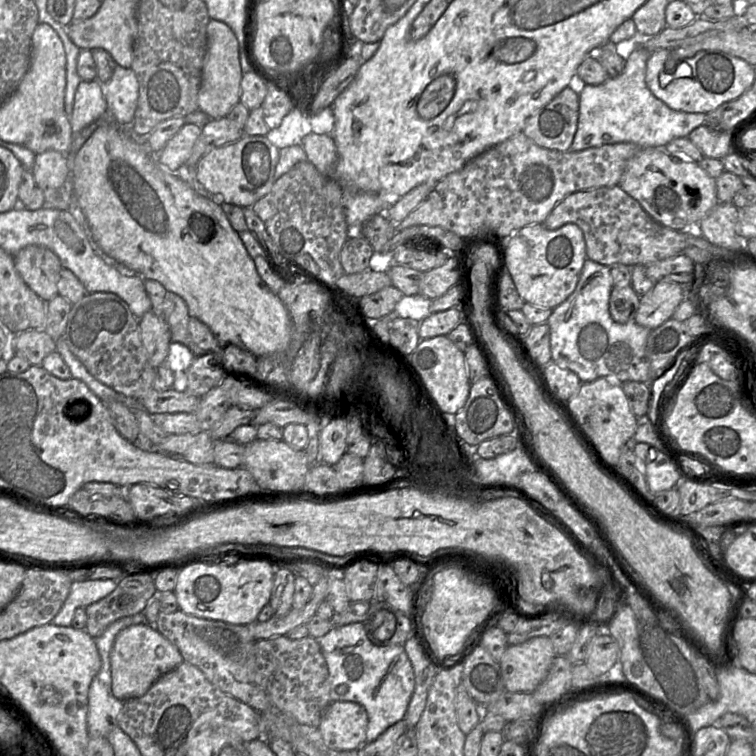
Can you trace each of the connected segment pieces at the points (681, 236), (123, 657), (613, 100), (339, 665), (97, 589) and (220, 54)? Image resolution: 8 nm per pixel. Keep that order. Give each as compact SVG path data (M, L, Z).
M620 186L593 188L572 193L558 203L542 223L548 230L556 230L565 224L576 224L583 232L587 258L608 266L647 266L672 258L686 247L685 232L661 225L651 218L638 201Z
M147 623L129 626L116 636L110 653L113 695L123 702L143 696L159 678L183 662L180 651L155 628Z
M639 47L625 59L623 72L599 85L586 85L579 95L578 127L571 151L582 151L606 144L635 143L641 148L664 148L676 138L688 137L695 128L706 124L706 114L686 113L669 108L656 98L645 80L650 52Z
M362 622L333 627L316 640L328 666L331 702L356 702L367 712L365 744L373 742L390 726L404 719L415 688L414 670L404 646L375 645Z
M112 579L73 582L67 599L51 623L70 627L77 608L86 609L87 606L105 598L117 588L118 582Z
M211 19L207 25L207 51L198 93L198 110L207 114L210 119L226 117L240 102L242 75L239 44L234 32L227 24Z

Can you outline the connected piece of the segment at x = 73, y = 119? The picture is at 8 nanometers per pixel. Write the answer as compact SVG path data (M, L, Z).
M97 80L81 81L74 97L69 117L73 134L98 120L107 112L104 86Z

